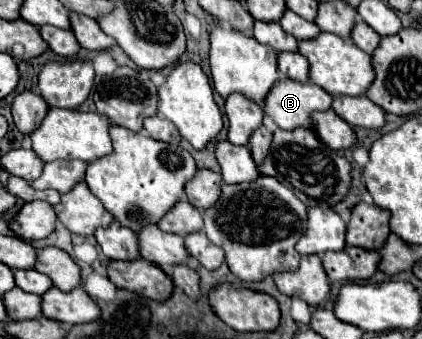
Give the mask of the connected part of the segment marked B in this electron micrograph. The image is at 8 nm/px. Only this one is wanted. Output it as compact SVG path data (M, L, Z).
M281 78L273 84L273 90L269 90L261 108L283 130L293 130L299 126L311 128L311 112L329 110L331 96L311 82Z

